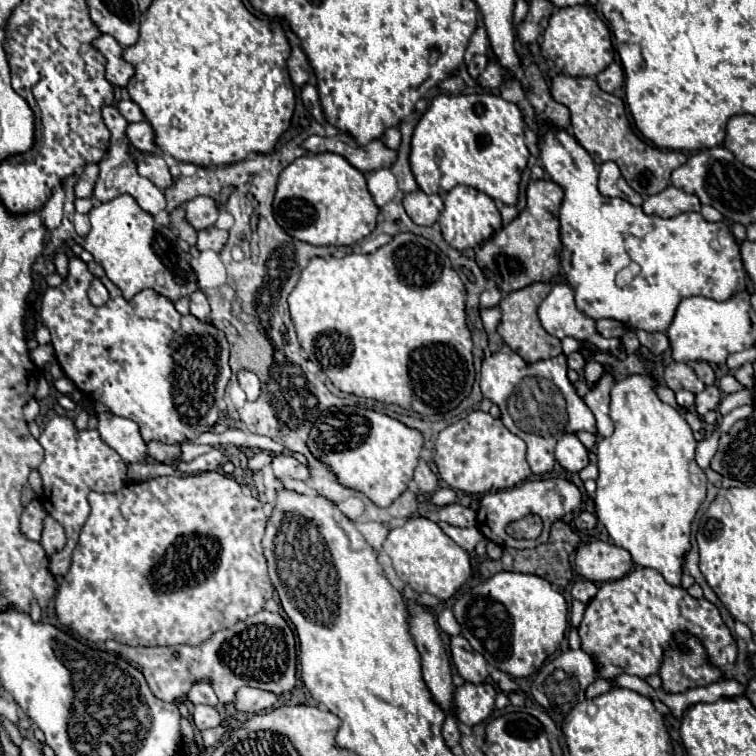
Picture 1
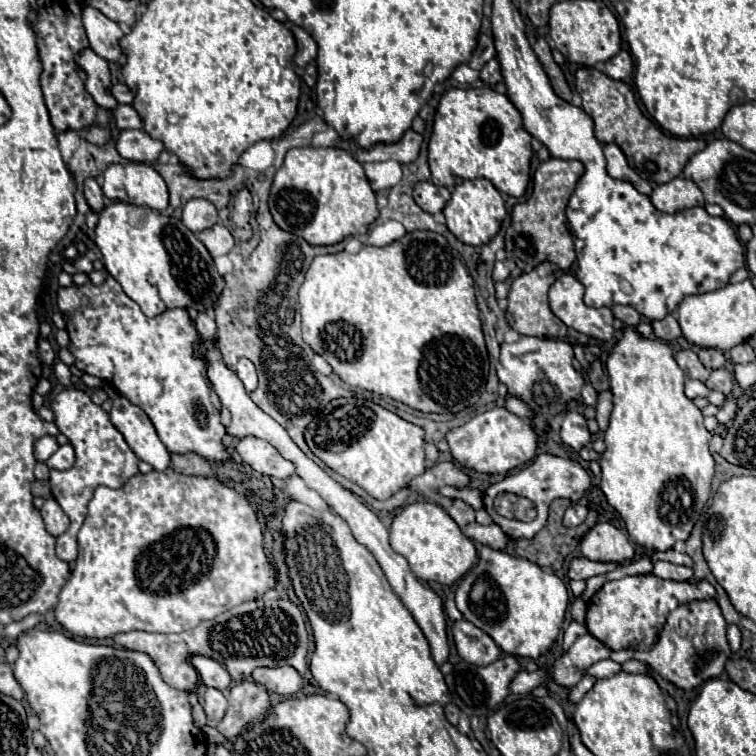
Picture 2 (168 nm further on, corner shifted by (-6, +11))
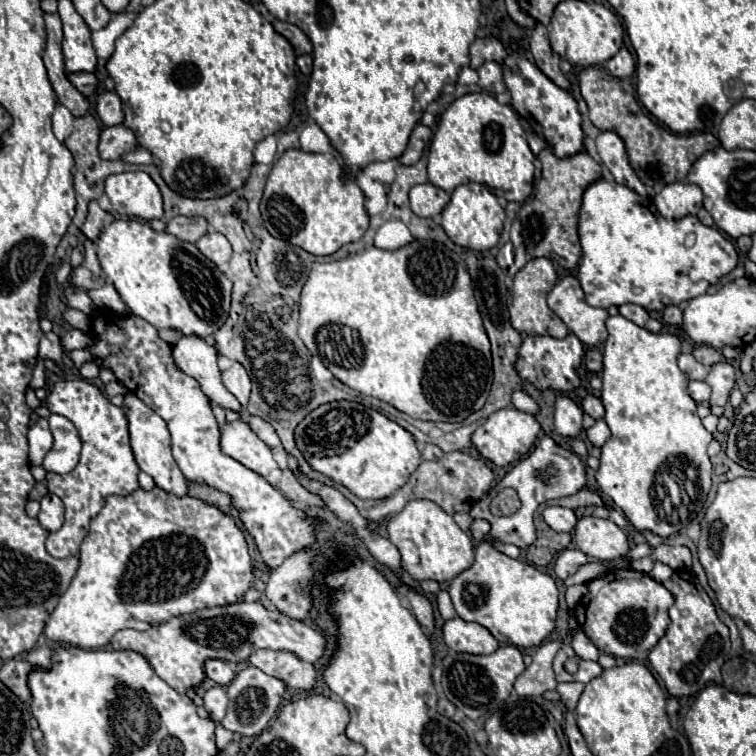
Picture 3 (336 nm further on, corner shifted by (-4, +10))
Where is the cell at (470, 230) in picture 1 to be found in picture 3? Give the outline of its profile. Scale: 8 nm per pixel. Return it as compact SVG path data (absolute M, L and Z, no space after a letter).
M467 183L467 185L459 185L453 195L451 201L447 203L447 207L443 209L443 229L447 233L447 237L465 249L473 249L473 251L485 251L497 245L499 235L503 231L503 221L505 221L505 211L499 205L497 197L481 183Z

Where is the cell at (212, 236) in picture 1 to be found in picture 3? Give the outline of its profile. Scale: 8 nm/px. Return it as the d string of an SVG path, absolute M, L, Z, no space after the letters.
M209 231L197 241L197 249L215 265L221 265L231 259L231 243L227 241L225 235L217 231Z

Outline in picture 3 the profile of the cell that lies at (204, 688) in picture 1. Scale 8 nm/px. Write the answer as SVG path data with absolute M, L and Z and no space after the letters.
M211 659L205 663L205 675L213 679L217 685L229 685L229 681L233 681L235 677L235 667L231 667L231 663L227 661Z

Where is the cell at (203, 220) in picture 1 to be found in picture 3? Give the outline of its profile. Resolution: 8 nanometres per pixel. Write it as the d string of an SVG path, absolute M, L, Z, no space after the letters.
M173 217L167 221L165 231L183 241L197 243L207 233L207 221L203 217Z

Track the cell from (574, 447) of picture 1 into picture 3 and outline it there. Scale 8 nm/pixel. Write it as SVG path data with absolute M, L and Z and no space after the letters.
M559 393L555 399L555 429L565 437L577 437L583 431L581 425L583 411L581 407L567 395Z

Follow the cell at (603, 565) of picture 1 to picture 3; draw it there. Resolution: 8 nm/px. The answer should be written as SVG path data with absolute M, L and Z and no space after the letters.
M581 517L575 525L577 547L593 559L615 561L627 555L629 541L627 535L609 519Z

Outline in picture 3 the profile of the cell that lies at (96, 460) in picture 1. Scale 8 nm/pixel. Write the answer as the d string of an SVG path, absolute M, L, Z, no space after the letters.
M63 379L53 385L53 391L47 395L45 401L49 411L59 413L73 421L83 441L81 459L73 471L65 475L47 473L49 491L59 495L61 501L65 503L65 523L59 531L49 533L47 551L53 557L71 557L79 555L79 545L83 543L89 531L89 521L97 517L97 513L105 505L105 497L109 495L127 497L139 489L137 483L139 467L131 453L129 429L127 429L129 425L125 411L113 405L97 385L91 385L85 379L73 379L73 381Z

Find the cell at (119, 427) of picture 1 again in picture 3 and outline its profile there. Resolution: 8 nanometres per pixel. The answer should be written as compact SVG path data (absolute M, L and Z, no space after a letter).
M127 393L123 403L125 403L123 409L125 409L127 419L129 419L131 449L133 449L133 455L135 455L135 461L137 461L139 469L145 471L147 475L151 475L159 489L163 489L167 493L173 493L177 497L185 497L187 495L187 481L185 481L181 469L177 467L177 463L171 455L171 437L169 437L165 421L133 393Z

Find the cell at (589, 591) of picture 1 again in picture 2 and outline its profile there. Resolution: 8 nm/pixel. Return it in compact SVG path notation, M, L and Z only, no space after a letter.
M575 558L569 566L569 578L571 580L589 580L593 576L607 574L615 568L617 568L617 564L611 564L611 562L593 562L587 558Z

